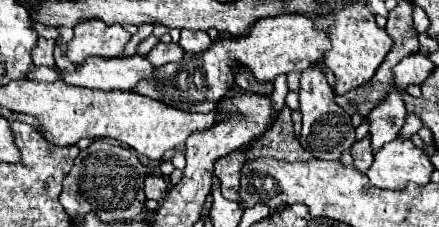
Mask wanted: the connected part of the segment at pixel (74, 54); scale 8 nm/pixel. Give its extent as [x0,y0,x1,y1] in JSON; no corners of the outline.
[66,18,130,64]

